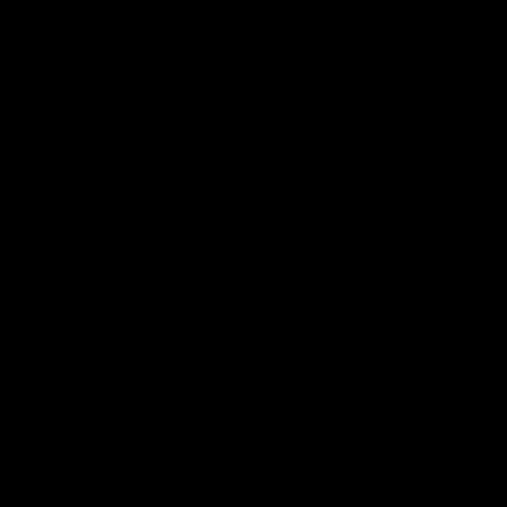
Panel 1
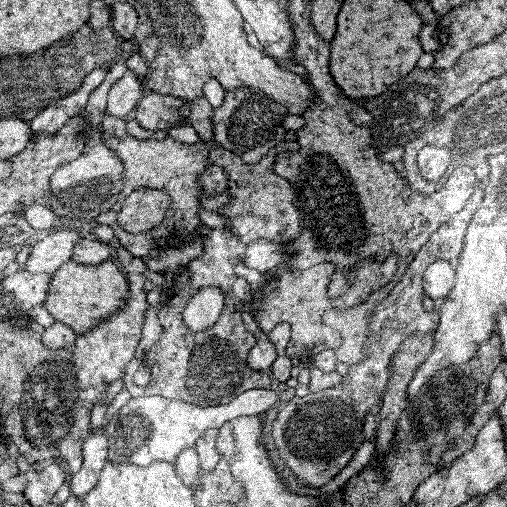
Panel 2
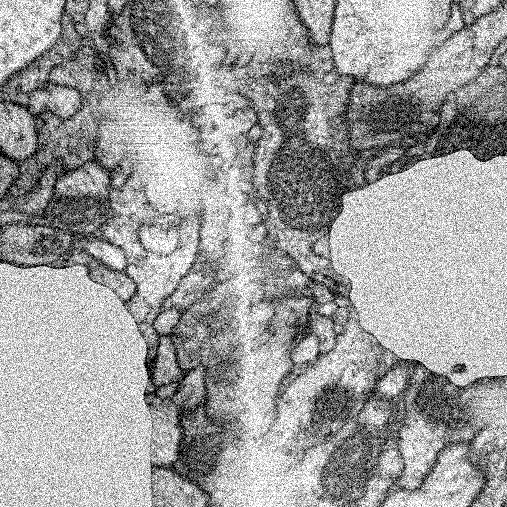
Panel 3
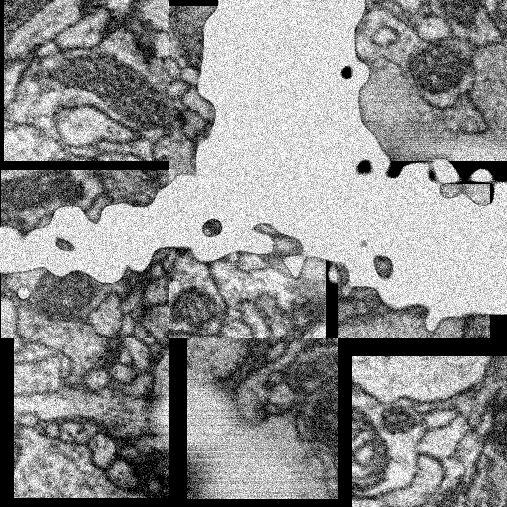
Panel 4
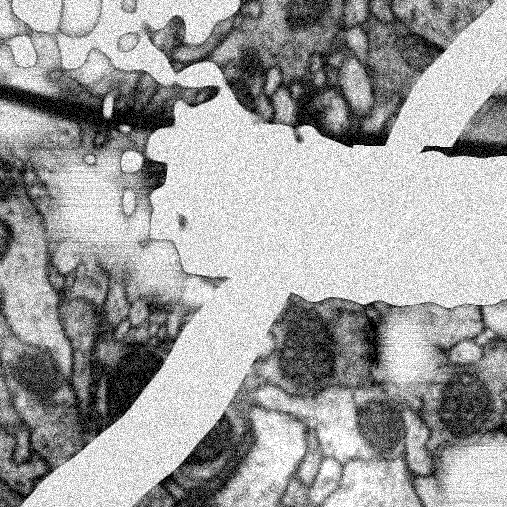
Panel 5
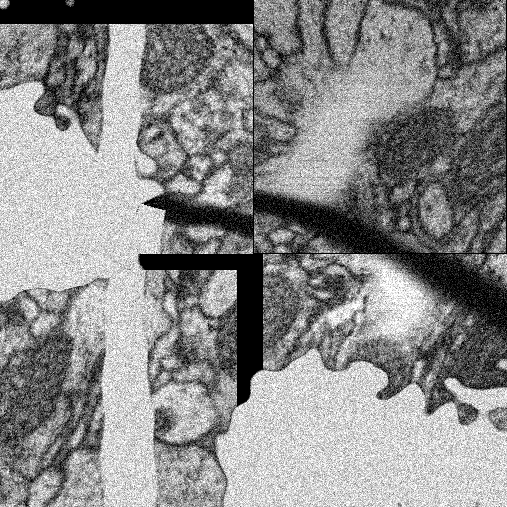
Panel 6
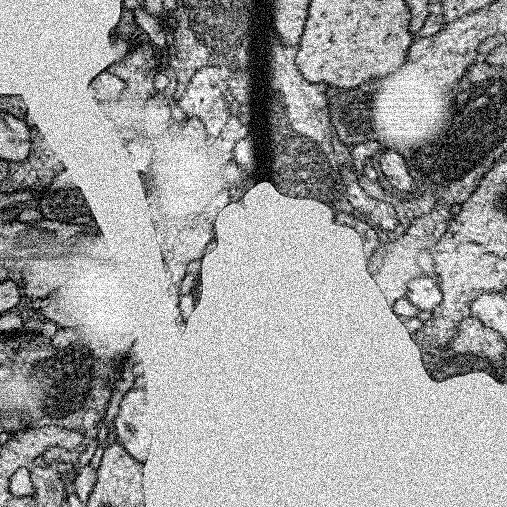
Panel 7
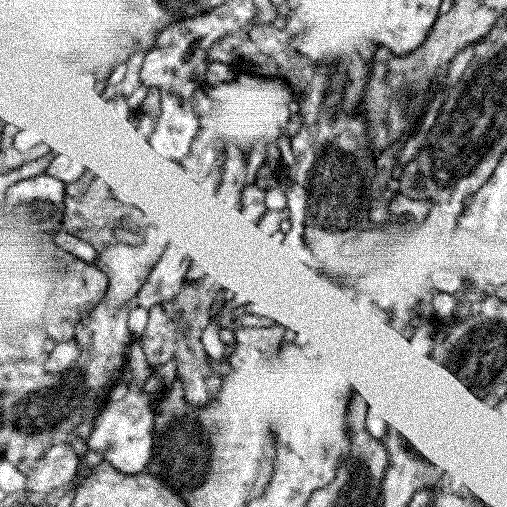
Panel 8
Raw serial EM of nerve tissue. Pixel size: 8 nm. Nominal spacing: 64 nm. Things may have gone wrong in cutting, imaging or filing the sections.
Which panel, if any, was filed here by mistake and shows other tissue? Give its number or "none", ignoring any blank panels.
4

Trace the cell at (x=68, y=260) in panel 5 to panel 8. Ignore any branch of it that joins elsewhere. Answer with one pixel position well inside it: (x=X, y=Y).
(x=446, y=279)

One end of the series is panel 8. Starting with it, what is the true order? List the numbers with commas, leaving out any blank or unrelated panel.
8, 3, 7, 6, 2, 5

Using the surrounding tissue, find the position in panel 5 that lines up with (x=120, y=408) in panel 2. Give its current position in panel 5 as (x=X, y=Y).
(x=395, y=400)

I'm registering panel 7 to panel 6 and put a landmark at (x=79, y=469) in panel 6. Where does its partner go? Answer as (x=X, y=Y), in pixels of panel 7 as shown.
(x=112, y=466)

